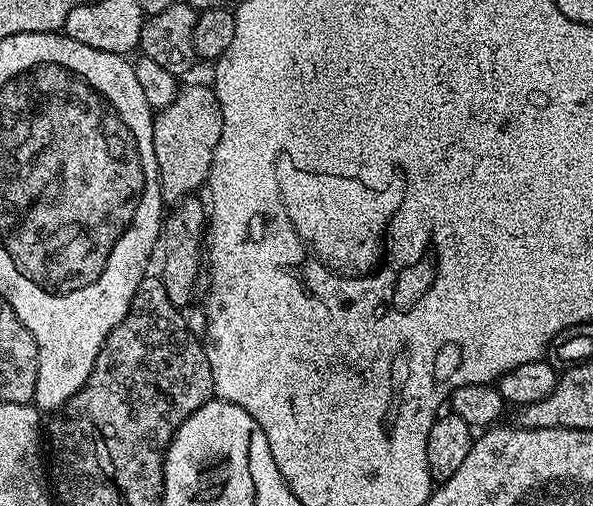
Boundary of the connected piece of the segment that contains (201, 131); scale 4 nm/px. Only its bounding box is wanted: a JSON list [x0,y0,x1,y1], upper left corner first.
[152,86,222,204]

